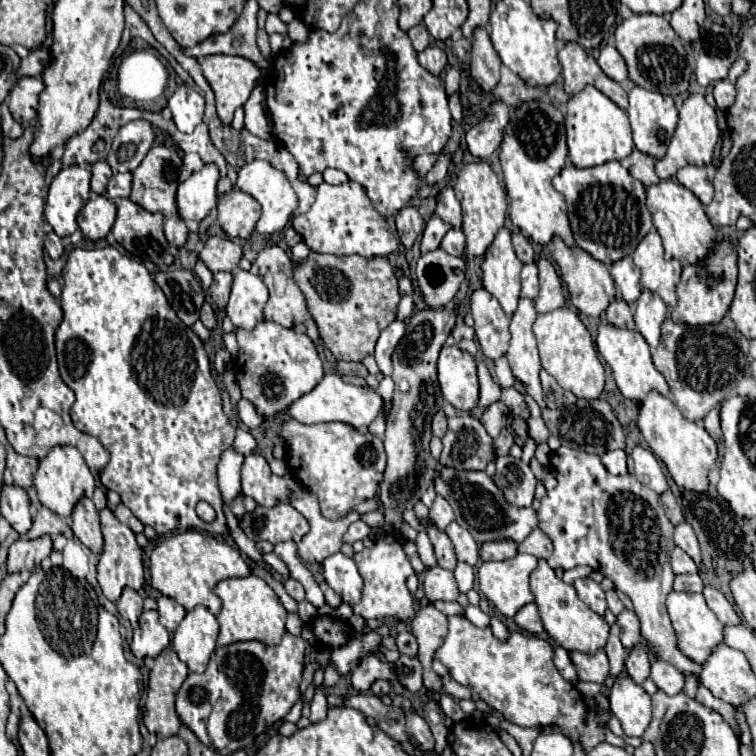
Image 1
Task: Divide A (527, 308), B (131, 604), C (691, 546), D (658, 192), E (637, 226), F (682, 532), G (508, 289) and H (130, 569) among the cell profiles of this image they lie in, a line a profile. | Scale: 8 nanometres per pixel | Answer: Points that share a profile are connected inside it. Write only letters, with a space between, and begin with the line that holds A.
A
B
C F
D
E
G
H

